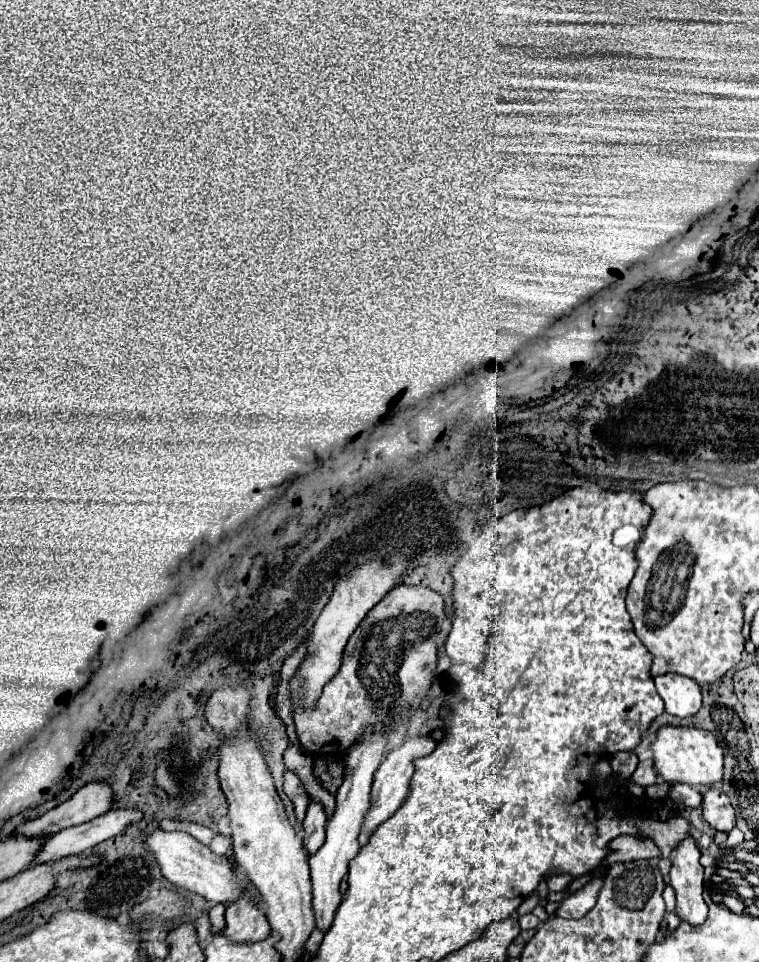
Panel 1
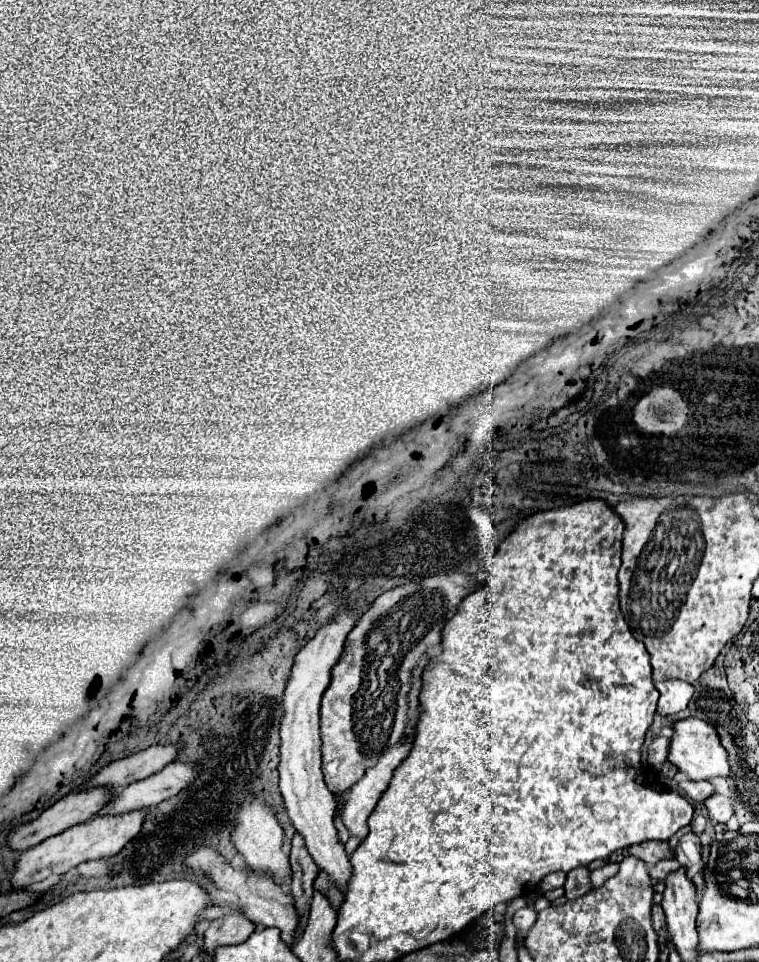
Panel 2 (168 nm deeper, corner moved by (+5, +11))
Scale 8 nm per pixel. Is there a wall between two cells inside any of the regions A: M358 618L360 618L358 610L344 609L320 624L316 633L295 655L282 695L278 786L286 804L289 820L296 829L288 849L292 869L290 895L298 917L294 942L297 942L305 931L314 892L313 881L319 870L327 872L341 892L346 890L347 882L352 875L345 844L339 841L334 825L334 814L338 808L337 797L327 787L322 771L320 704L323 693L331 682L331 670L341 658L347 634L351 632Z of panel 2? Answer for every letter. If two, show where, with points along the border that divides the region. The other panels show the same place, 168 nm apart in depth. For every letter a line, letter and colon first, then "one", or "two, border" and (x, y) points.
A: two, border (296, 832), (304, 839), (306, 849), (319, 869)

